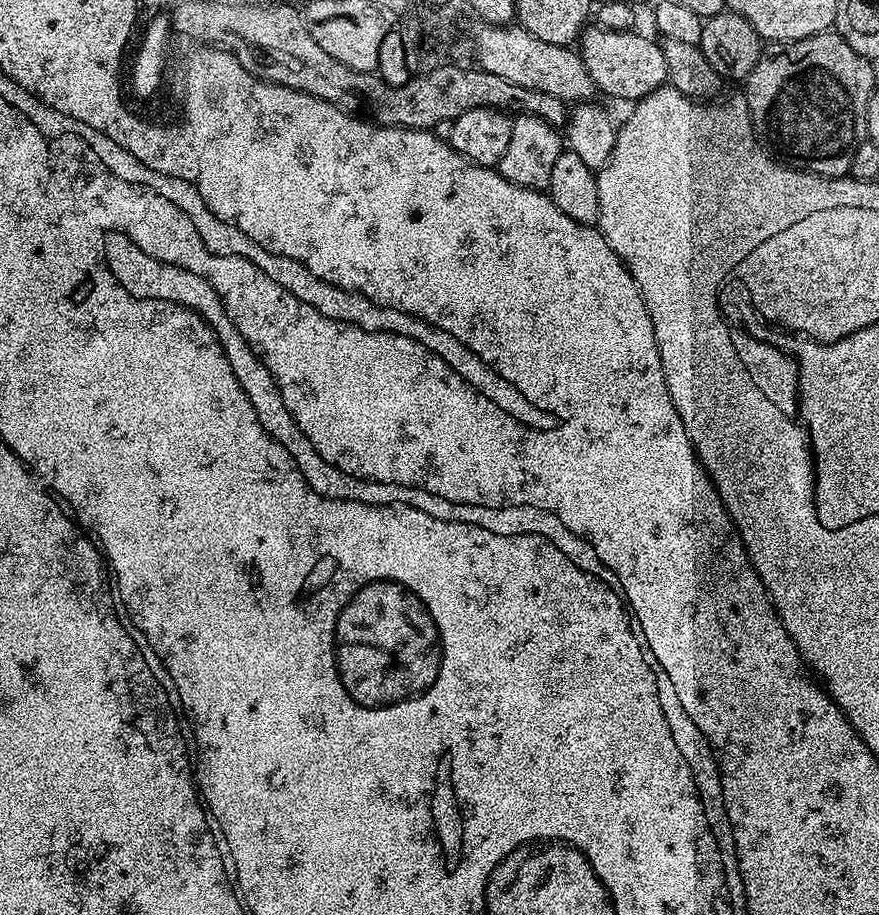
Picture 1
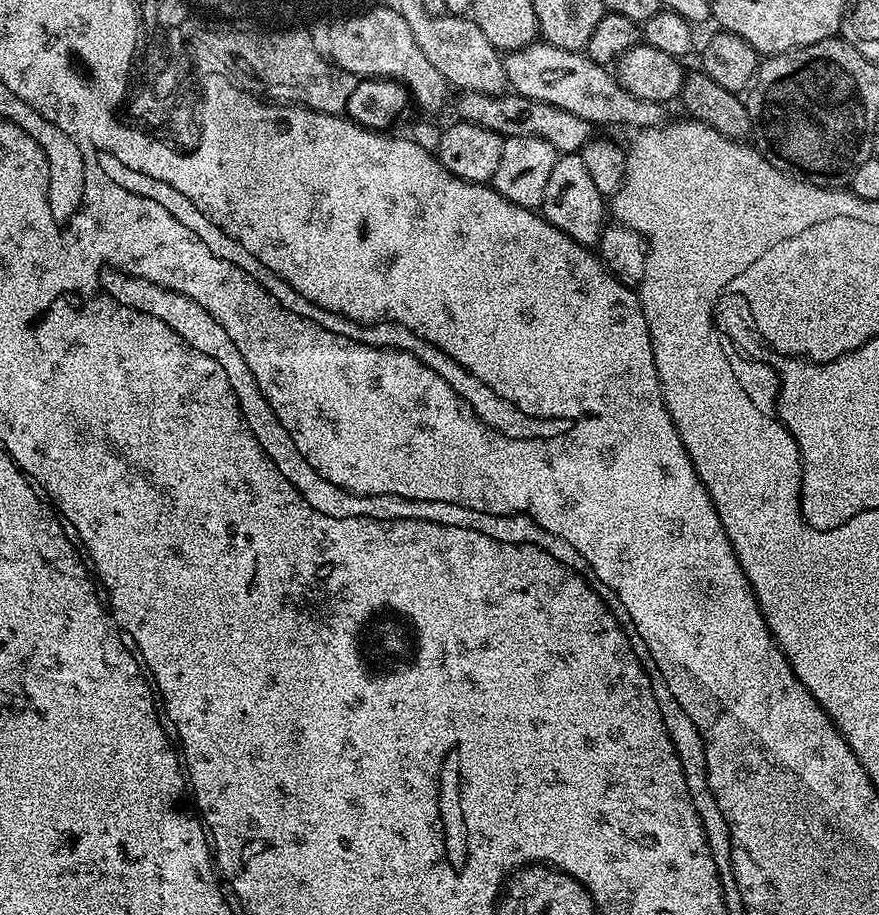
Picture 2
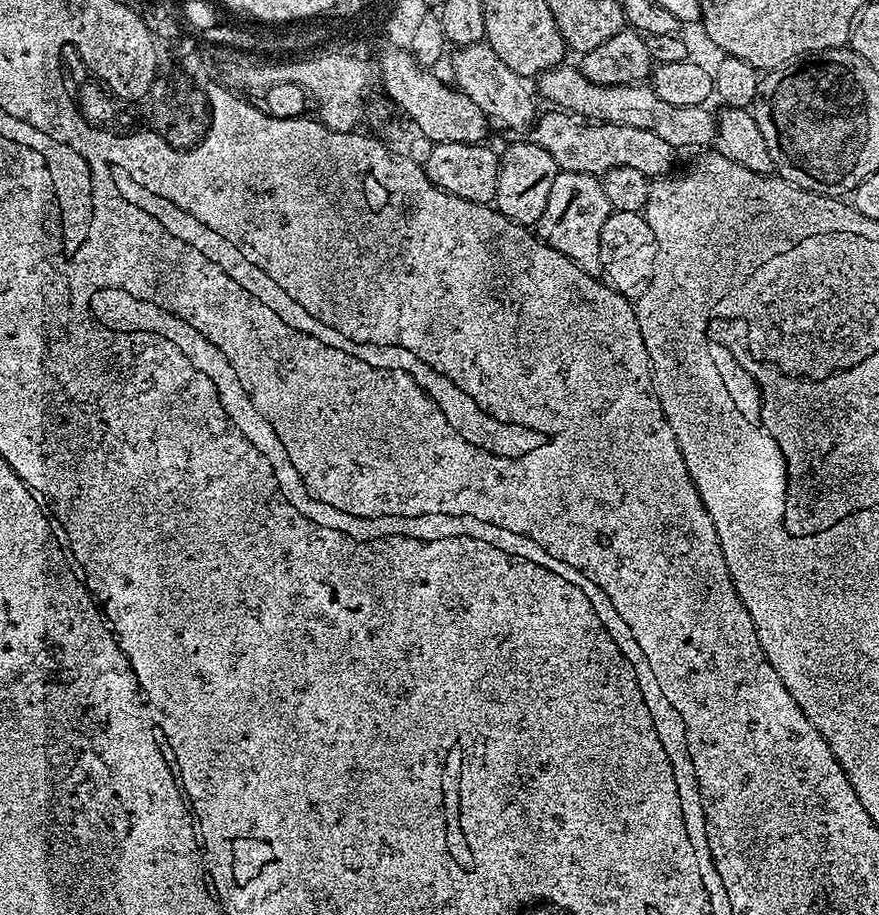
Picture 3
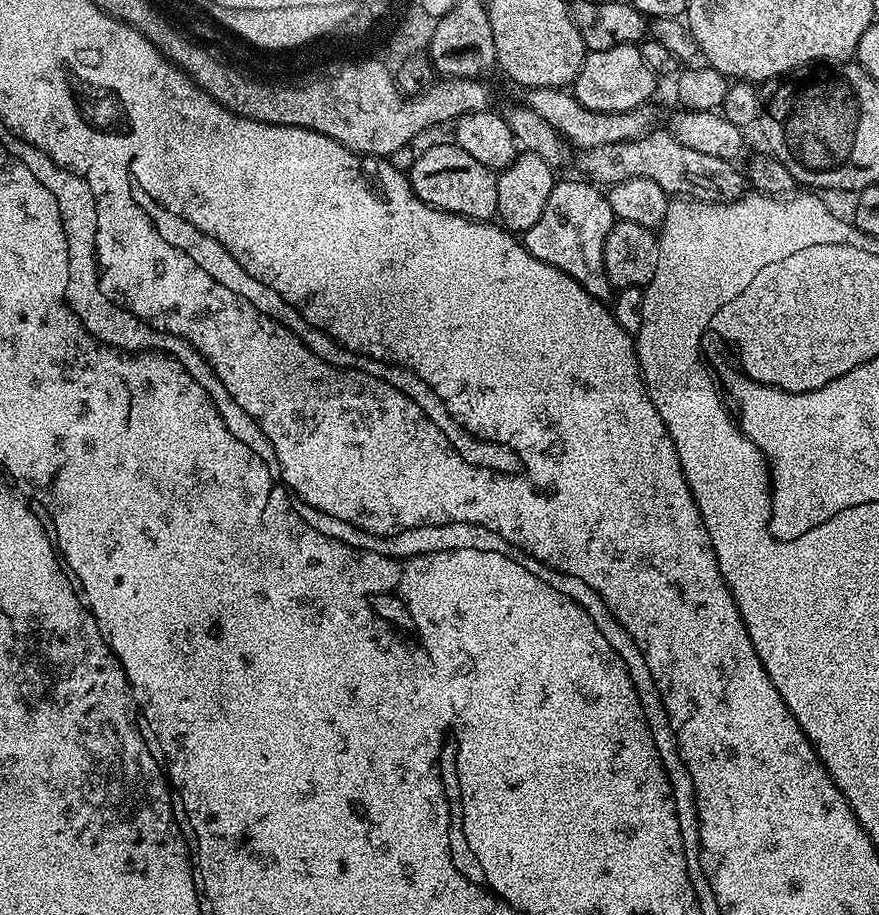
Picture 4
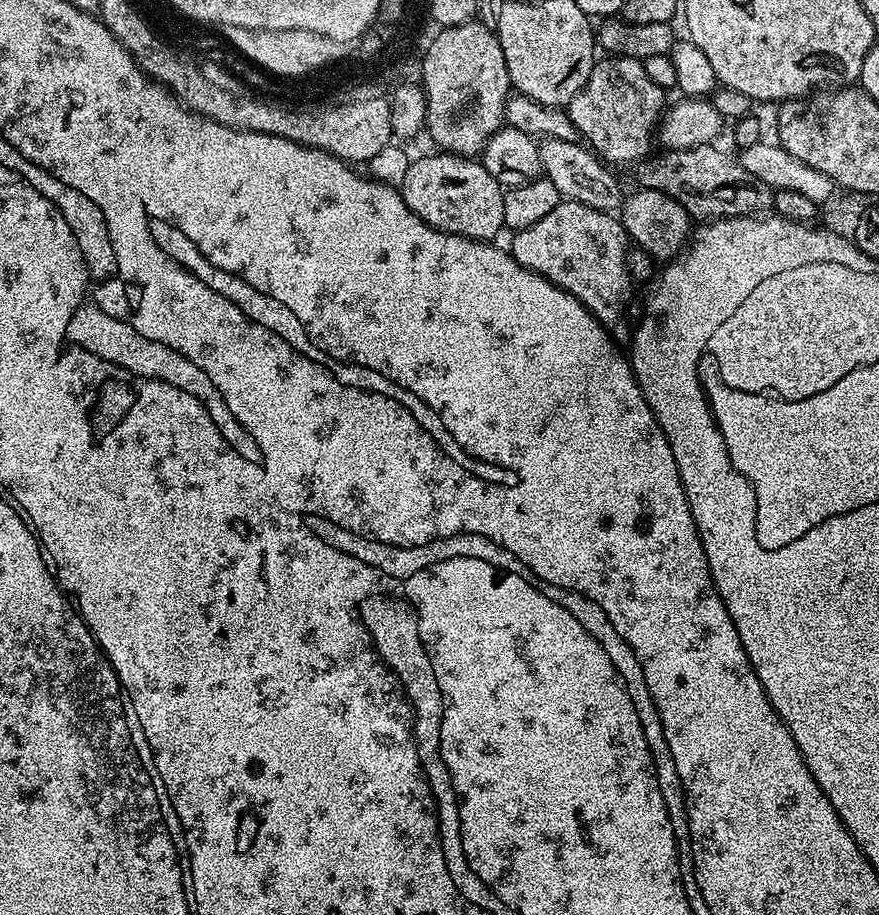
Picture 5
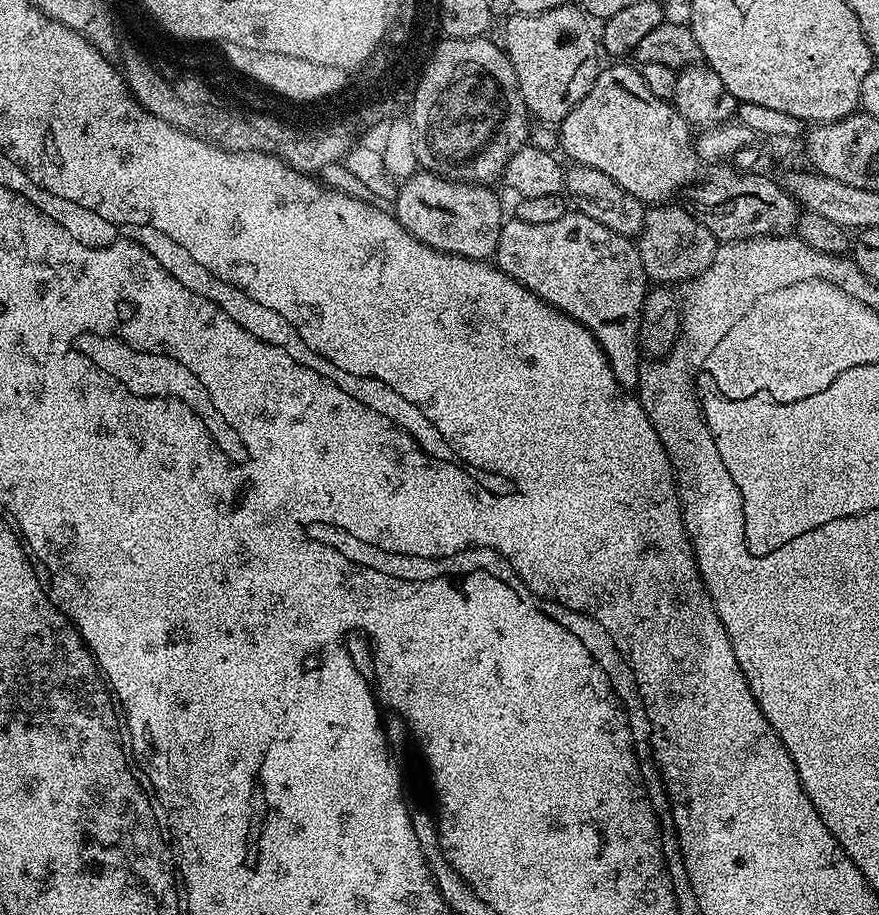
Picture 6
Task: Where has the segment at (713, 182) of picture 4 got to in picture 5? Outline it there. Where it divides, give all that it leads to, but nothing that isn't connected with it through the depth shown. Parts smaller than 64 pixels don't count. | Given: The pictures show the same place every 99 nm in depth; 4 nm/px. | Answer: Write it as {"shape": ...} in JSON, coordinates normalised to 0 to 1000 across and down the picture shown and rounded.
{"shape":[[[800,157],[797,162],[767,162],[752,165],[752,170],[738,169],[722,180],[725,202],[767,216],[792,243],[825,240],[832,236],[863,237],[873,233],[878,227],[879,205],[871,203],[867,195],[853,190],[836,169],[827,170],[815,161],[819,160]]]}

